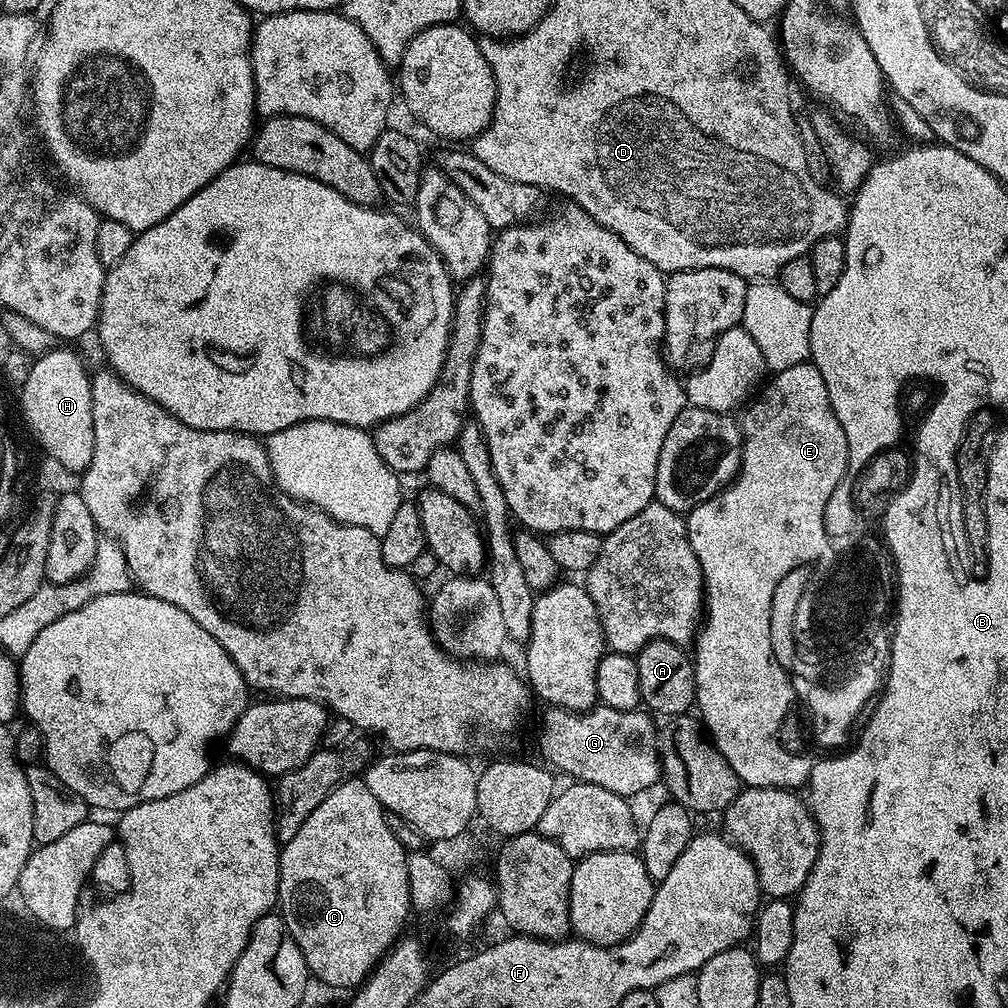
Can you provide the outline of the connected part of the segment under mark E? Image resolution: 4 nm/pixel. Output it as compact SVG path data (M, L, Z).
M815 364L790 366L771 378L743 409L744 420L739 425L744 449L735 480L686 516L690 546L704 575L706 613L694 640L695 707L700 708L698 716L712 745L730 762L730 770L734 770L741 785L800 790L807 785L814 760L808 757L803 743L792 744L791 730L783 728L784 720L795 719L796 714L792 711L788 682L769 656L767 610L778 582L789 568L799 565L800 560L808 560L812 556L812 544L824 540L820 536L820 527L826 523L824 511L840 479L849 475L850 467L842 422L838 422L838 414L830 406L826 382L822 382L822 374L818 374Z

